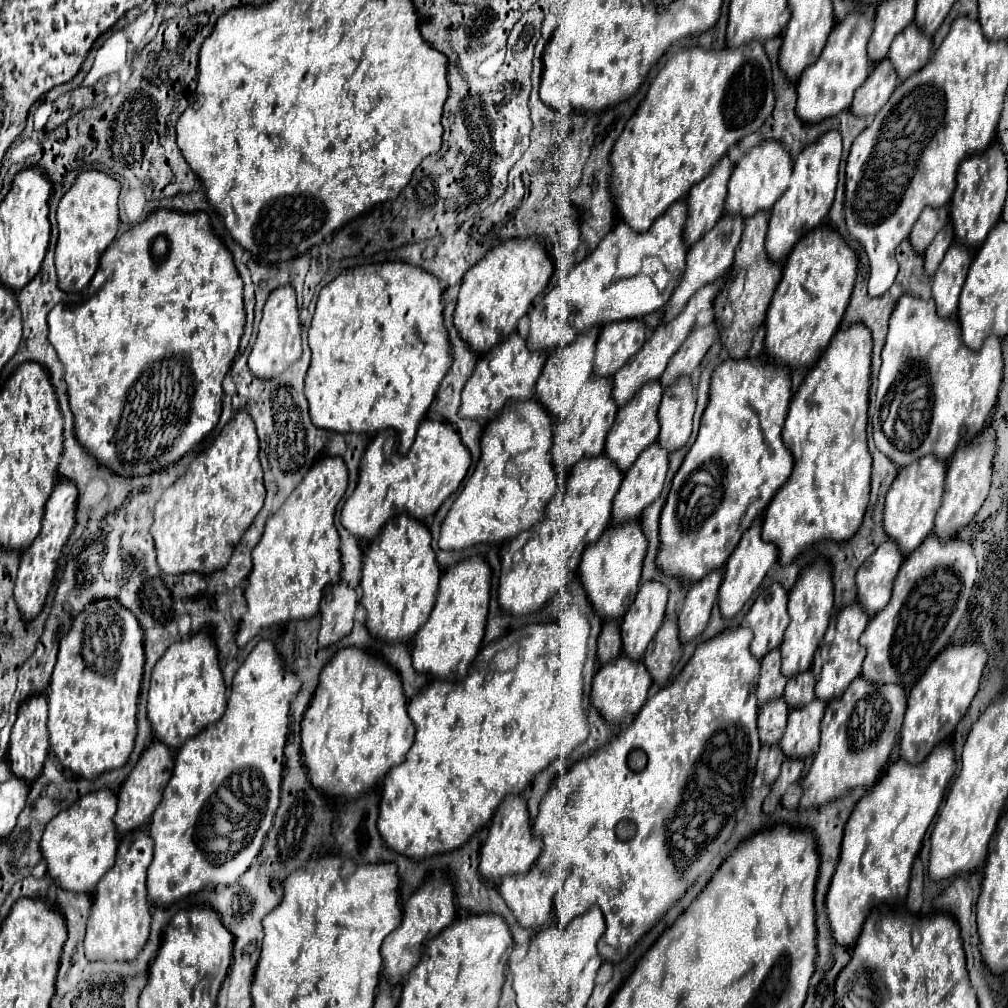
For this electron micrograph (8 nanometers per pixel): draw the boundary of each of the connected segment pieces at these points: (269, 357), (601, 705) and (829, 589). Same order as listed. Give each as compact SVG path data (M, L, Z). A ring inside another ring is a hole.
M292 285L278 287L270 293L264 305L264 315L258 327L256 343L250 351L248 365L260 379L272 379L280 375L288 365L298 361L302 355L302 343L300 343L300 319L298 319L298 307L296 307L296 295Z
M620 653L614 661L608 661L606 665L602 665L598 669L598 673L594 675L594 683L592 683L592 705L600 711L600 715L608 721L608 723L618 723L622 715L636 715L648 695L648 689L652 685L652 677L646 669L646 665L642 665L642 661L630 661L624 653Z
M816 561L802 569L798 575L796 585L792 587L788 595L788 615L790 615L790 625L784 635L784 643L780 647L782 651L782 673L786 677L798 675L812 665L814 651L818 649L820 639L824 637L828 629L828 621L832 615L832 603L834 603L834 585L830 577L830 565Z

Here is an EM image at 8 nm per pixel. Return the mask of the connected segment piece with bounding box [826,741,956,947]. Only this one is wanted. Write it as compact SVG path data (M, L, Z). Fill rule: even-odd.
M942 741L920 765L910 765L902 759L892 763L876 781L874 789L858 801L846 823L842 855L826 895L828 921L836 943L844 947L856 943L862 923L872 907L906 899L912 861L942 803L954 771L954 747L950 741Z

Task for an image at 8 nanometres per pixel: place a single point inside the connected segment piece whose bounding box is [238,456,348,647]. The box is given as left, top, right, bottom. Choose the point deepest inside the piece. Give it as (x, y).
(299, 554)

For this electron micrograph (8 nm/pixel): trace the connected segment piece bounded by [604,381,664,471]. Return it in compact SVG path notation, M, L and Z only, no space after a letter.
M650 381L650 385L644 385L634 397L632 401L628 401L626 405L622 405L618 409L618 417L606 437L606 457L610 457L622 471L630 469L630 465L638 459L638 455L652 445L658 439L658 407L660 407L660 399L662 399L662 383L660 381Z

